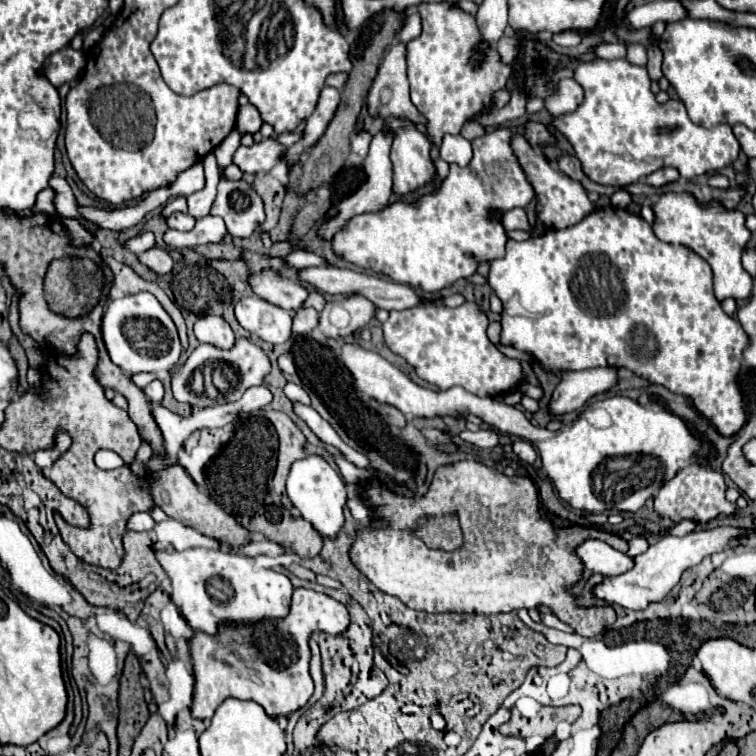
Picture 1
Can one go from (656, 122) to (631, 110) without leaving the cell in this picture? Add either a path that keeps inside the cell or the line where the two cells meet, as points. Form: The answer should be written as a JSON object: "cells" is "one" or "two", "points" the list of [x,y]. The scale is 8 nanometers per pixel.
{"cells":"one","points":[[644,114]]}

